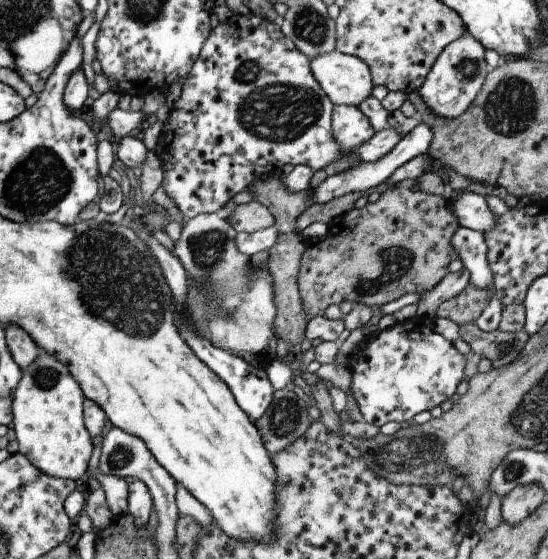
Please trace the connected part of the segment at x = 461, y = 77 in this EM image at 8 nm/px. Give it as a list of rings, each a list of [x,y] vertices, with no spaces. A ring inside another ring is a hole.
[[[467,31],[447,44],[447,47],[437,55],[429,73],[415,93],[427,105],[427,111],[439,119],[453,119],[461,115],[471,105],[483,83],[485,74],[490,70],[483,60],[483,47]]]

